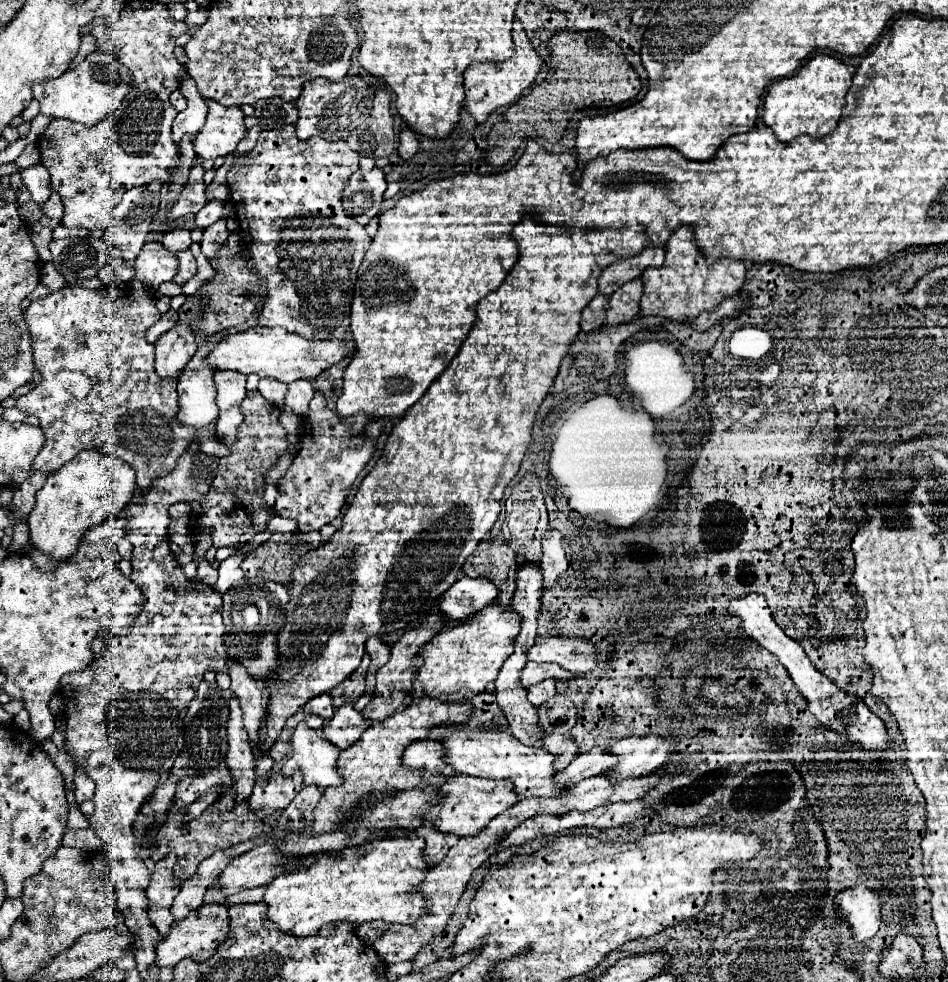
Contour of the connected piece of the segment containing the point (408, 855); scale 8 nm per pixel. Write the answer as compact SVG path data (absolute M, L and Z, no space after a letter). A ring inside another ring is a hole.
M412 834L406 838L384 838L378 842L372 842L364 854L352 852L352 858L332 858L332 856L312 856L312 862L308 862L308 870L298 870L290 874L278 876L272 884L266 888L264 902L268 904L268 920L274 922L282 932L292 936L314 936L324 924L336 924L336 922L372 922L372 920L384 920L388 924L412 924L420 916L424 916L424 896L420 894L418 886L424 882L426 872L432 868L432 864L422 856L426 848L424 838Z

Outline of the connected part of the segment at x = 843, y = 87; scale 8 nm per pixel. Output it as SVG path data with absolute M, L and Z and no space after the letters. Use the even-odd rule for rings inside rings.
M816 52L804 66L798 68L794 76L776 80L768 86L764 96L764 114L762 120L768 128L774 130L780 142L790 142L802 134L810 138L822 138L830 134L844 108L844 96L852 86L852 74L838 58L832 58L824 52Z

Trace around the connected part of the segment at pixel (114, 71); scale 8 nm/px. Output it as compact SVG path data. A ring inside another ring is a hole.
M92 52L74 70L64 72L60 78L32 86L34 98L40 102L40 114L48 118L66 118L72 122L94 126L112 114L124 96L132 90L132 72L124 68L114 56Z

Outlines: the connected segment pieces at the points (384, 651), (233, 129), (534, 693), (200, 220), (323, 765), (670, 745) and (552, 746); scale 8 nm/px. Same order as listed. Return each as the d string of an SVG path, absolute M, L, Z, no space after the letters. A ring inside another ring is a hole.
M370 636L368 642L366 642L366 652L370 656L370 670L368 670L368 676L366 676L366 688L368 688L368 694L372 692L374 688L374 676L376 676L376 670L382 668L386 662L388 662L388 656L390 656L390 648L382 642L380 636Z
M208 100L208 116L202 130L196 134L194 152L200 158L228 156L236 150L238 142L246 136L244 114L238 106L222 106L216 100Z
M544 680L544 682L528 688L528 702L538 708L546 700L550 700L554 694L556 694L556 682L554 680Z
M218 200L208 202L208 204L196 214L196 226L198 226L200 230L204 230L204 228L212 226L216 220L222 220L222 210L224 210L222 202L218 202Z
M300 722L290 742L292 754L282 768L284 776L300 770L304 774L304 784L314 784L320 790L342 784L342 776L336 768L340 750L334 744L328 744L328 740L324 740L318 730L312 730Z
M658 734L622 738L610 748L610 754L616 754L618 764L608 776L612 780L626 780L652 774L670 760L668 756L672 752L676 752L676 742Z
M552 734L546 736L544 740L544 750L550 750L558 760L556 760L556 768L562 770L566 768L572 758L578 754L578 746L574 744L574 738L570 734Z

